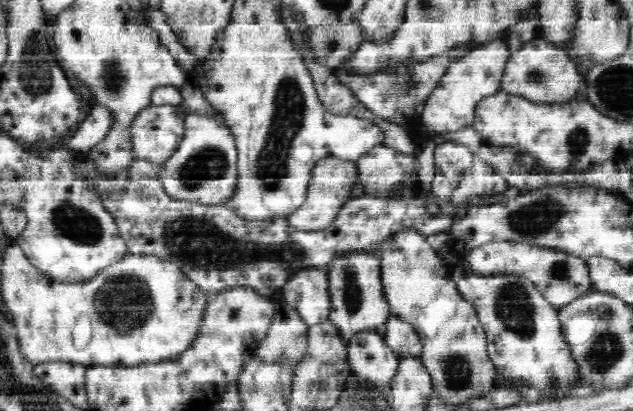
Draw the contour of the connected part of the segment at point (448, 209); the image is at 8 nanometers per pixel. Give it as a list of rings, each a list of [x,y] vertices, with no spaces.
[[[136,155],[131,169],[111,179],[99,175],[86,156],[81,159],[79,168],[93,184],[97,184],[103,204],[114,217],[127,244],[128,253],[157,256],[160,260],[173,262],[208,297],[236,287],[249,287],[273,297],[281,292],[294,273],[325,267],[342,253],[373,250],[381,256],[381,243],[399,231],[411,228],[428,236],[450,230],[459,209],[459,204],[437,198],[440,212],[429,212],[425,205],[432,201],[432,193],[422,193],[409,201],[383,200],[364,194],[347,200],[329,228],[307,232],[291,226],[286,216],[245,222],[227,204],[203,205],[171,198],[159,176],[158,166]]]

